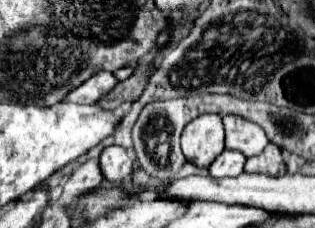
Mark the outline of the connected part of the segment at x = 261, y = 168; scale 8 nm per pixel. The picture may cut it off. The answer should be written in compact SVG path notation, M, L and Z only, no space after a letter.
M268 144L262 154L252 156L246 160L244 172L250 174L268 174L268 176L284 176L286 174L286 164L282 158L282 150L276 144Z

